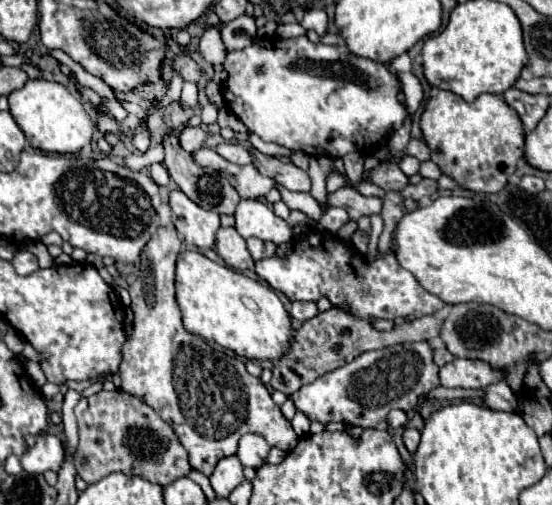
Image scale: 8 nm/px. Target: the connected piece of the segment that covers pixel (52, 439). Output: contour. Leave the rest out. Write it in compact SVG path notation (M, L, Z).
M41 434L27 452L27 456L21 456L23 470L31 474L43 474L47 470L59 472L63 460L65 460L63 442L53 434Z

